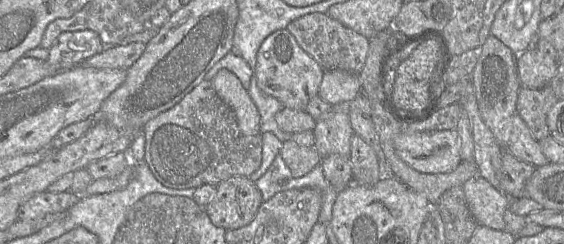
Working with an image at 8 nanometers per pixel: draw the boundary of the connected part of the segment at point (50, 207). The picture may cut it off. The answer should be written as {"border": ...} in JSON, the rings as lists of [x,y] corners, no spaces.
{"border":[[[71,191],[37,193],[24,201],[18,210],[18,220],[31,221],[45,217],[47,214],[68,210],[78,202],[78,196]]]}

